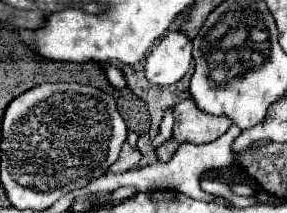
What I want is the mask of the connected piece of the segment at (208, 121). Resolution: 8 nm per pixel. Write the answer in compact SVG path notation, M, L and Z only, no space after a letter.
M187 98L183 102L179 102L173 108L173 115L174 125L172 136L167 144L161 144L157 148L157 158L161 162L167 162L167 158L171 158L175 154L175 150L177 150L177 146L180 144L202 145L207 144L207 142L213 142L221 134L225 134L227 128L233 124L231 118L203 114L195 106L193 98Z

